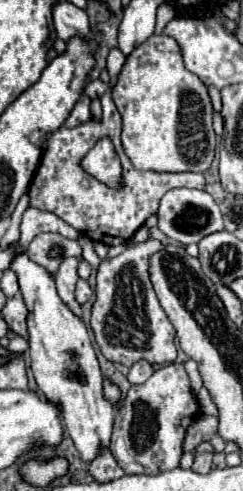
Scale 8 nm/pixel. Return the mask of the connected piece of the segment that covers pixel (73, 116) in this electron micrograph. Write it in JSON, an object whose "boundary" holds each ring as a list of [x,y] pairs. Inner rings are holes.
{"boundary":[[[82,94],[80,100],[76,102],[74,110],[70,112],[68,120],[64,122],[64,126],[74,128],[74,126],[78,126],[78,124],[82,124],[82,122],[86,122],[86,120],[90,120],[90,118],[92,118],[92,116],[90,116],[90,98]]]}

